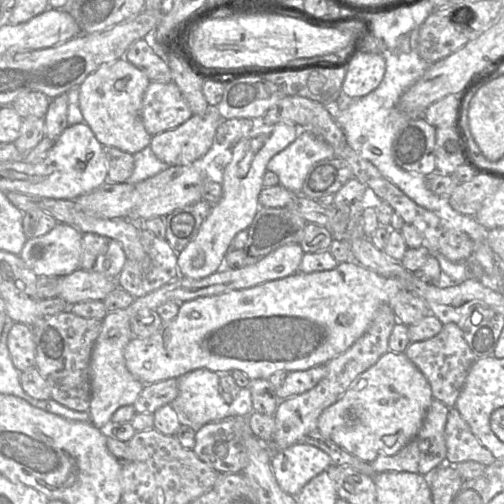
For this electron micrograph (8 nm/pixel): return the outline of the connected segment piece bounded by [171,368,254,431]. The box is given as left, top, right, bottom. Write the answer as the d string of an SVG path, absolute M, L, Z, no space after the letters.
M205 368L195 369L177 378L178 395L171 405L180 416L180 424L187 424L197 431L207 423L232 416L248 417L254 411L249 387L241 388L237 397L227 404L219 393L219 378L219 373Z

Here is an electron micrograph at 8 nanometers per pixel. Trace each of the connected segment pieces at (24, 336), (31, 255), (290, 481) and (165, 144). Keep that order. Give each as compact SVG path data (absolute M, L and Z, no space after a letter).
M14 323L8 333L7 346L12 363L19 372L35 367L36 345L32 327Z
M57 223L47 234L28 239L19 256L38 277L64 277L79 268L81 248L82 233Z
M302 442L274 451L271 457L271 467L279 487L293 496L331 464L332 460L326 452Z
M209 106L205 114L192 115L178 127L152 136L149 146L168 166L191 165L211 150L222 121L218 108Z

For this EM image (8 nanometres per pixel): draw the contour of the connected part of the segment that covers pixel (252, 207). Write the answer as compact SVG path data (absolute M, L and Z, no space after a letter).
M262 118L259 121L232 147L232 159L224 168L220 201L212 206L196 237L178 253L177 266L184 278L202 279L223 268L225 255L231 250L233 239L237 233L249 228L260 207L259 195L264 187L268 162L300 134L300 126L295 124L266 125Z

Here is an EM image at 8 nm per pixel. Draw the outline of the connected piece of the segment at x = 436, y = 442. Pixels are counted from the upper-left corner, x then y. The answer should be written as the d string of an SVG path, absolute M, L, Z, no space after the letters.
M433 399L417 435L398 453L392 456L378 456L370 463L374 471L376 473L386 471L410 472L428 477L436 468L446 463L447 447L445 427L449 409L450 408L441 401Z

